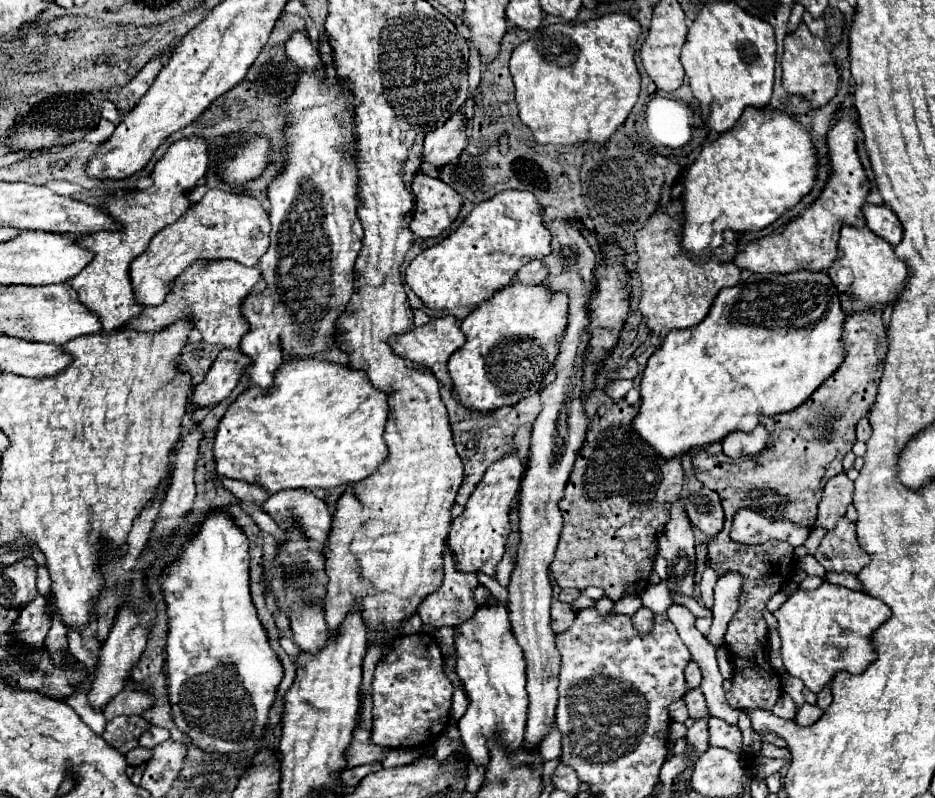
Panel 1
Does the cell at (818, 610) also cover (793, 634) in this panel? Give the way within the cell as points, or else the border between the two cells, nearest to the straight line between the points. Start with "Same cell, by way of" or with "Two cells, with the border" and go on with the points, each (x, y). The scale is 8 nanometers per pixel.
Same cell, by way of (798, 635)

